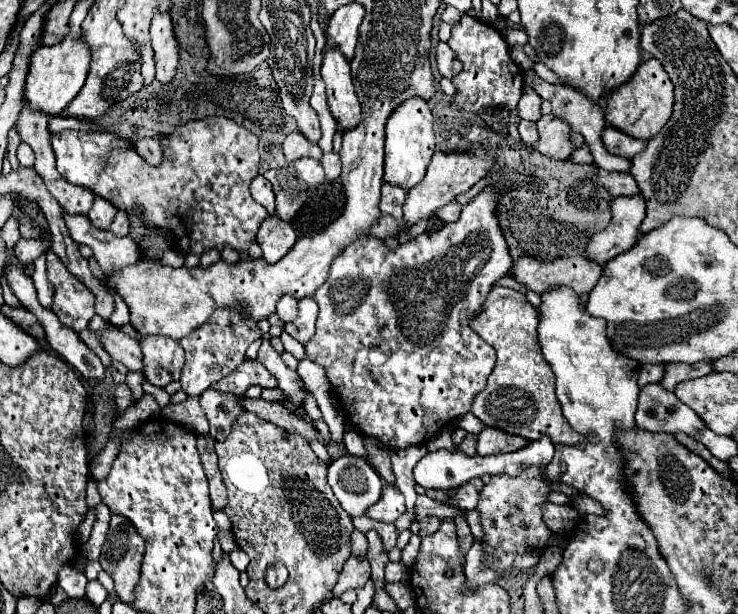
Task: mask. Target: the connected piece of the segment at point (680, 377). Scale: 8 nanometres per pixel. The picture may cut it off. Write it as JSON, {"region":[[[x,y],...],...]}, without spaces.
{"region":[[[696,362],[696,364],[666,364],[662,386],[674,390],[676,384],[705,376],[714,370],[714,362]]]}

